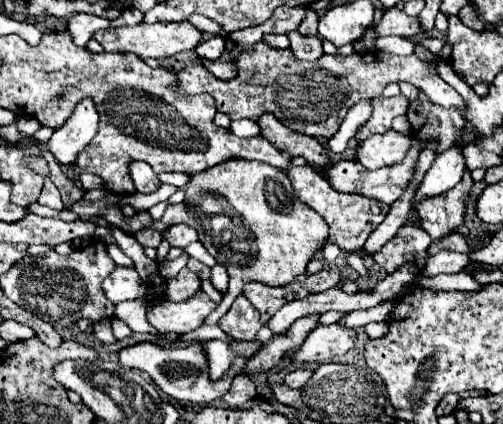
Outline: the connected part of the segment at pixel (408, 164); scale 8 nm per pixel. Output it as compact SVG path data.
M412 138L410 150L406 152L406 158L402 162L396 162L394 166L384 166L382 170L366 170L362 164L352 162L352 160L342 160L342 162L334 162L328 170L324 170L324 178L330 182L330 186L338 192L346 192L346 194L362 194L368 198L376 198L388 206L392 206L402 192L406 190L406 186L410 184L410 180L414 178L414 170L416 170L416 162L418 162L418 154L420 154L420 142L418 138Z

